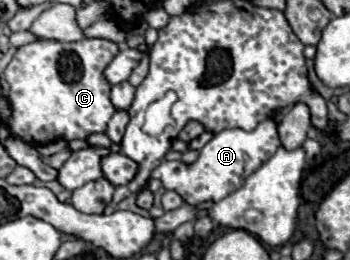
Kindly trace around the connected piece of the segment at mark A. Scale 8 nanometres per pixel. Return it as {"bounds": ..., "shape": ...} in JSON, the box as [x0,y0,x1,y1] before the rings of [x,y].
{"bounds":[152,118,280,206],"shape":[[[268,118],[268,120],[262,120],[250,132],[232,128],[232,130],[222,130],[222,132],[214,134],[212,140],[200,150],[200,156],[196,158],[196,162],[184,164],[180,160],[174,160],[174,162],[164,160],[152,172],[152,178],[158,178],[164,186],[164,190],[174,190],[176,194],[180,194],[182,200],[190,206],[214,202],[214,200],[228,196],[236,188],[240,188],[244,184],[244,180],[256,168],[260,168],[260,164],[264,164],[264,160],[268,160],[272,156],[272,152],[278,150],[278,146],[280,146],[280,140],[278,140],[278,132],[276,132],[276,122]]]}

